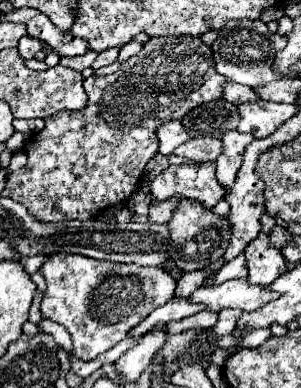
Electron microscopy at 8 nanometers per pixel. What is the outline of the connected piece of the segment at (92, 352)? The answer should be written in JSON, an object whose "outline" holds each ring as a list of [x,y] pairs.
{"outline":[[[66,252],[52,254],[40,274],[48,284],[40,312],[70,332],[72,356],[84,362],[124,340],[128,330],[140,324],[154,308],[166,304],[176,288],[176,280],[160,266],[114,264],[86,256],[66,256]]]}

